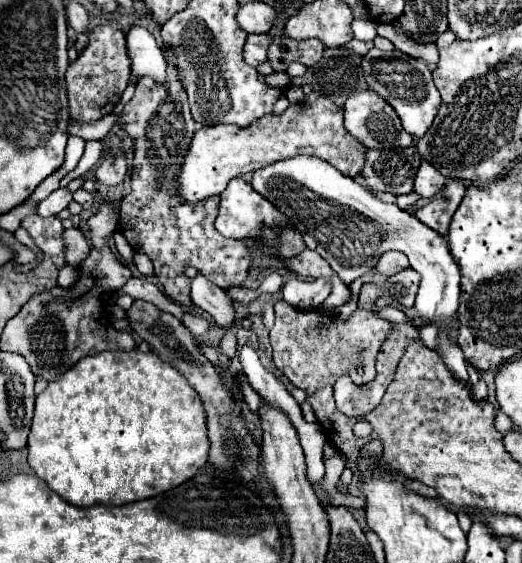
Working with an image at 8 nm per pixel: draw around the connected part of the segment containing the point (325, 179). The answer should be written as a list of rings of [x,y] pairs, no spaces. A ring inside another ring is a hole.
[[[297,155],[261,167],[253,173],[251,187],[291,219],[293,227],[301,231],[305,245],[317,251],[347,287],[357,277],[371,271],[385,251],[405,253],[411,261],[411,269],[421,275],[415,309],[421,319],[427,319],[429,323],[441,327],[437,353],[455,379],[461,379],[461,383],[469,383],[463,351],[459,349],[459,345],[453,345],[449,341],[445,331],[453,327],[453,315],[457,315],[461,291],[459,267],[449,255],[449,245],[445,237],[423,225],[409,211],[379,201],[355,179],[343,175],[333,165],[317,157]]]

